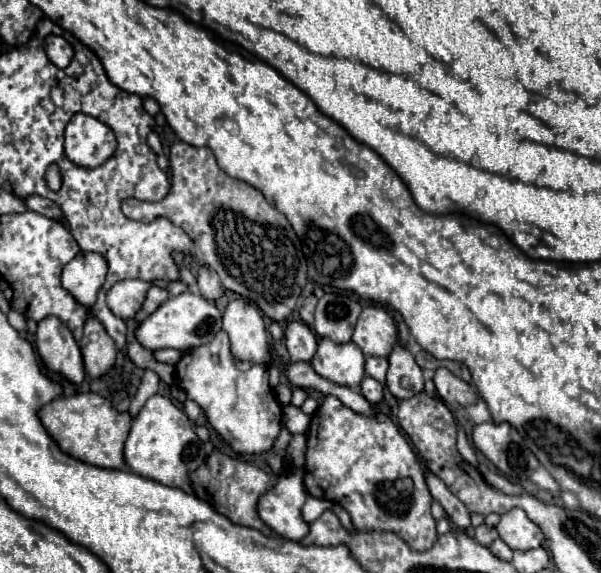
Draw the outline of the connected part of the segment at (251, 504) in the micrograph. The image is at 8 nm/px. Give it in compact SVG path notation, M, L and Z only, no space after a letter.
M214 448L210 452L210 456L204 460L204 464L200 468L196 468L194 472L190 472L190 482L192 482L192 490L198 498L212 504L220 514L228 516L234 524L244 524L248 528L256 528L256 530L264 532L264 536L272 534L272 530L258 516L260 496L266 494L274 486L274 478L270 474L266 474L264 470L260 470L248 462L242 462L238 458L232 458L224 452L220 452L218 448Z

